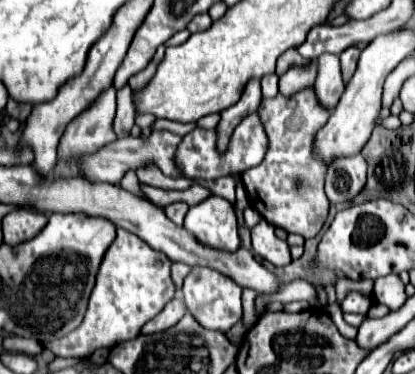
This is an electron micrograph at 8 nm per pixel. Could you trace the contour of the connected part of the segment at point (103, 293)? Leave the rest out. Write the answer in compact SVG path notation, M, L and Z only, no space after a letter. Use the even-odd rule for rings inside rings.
M119 227L115 240L105 253L101 271L97 273L97 283L81 327L43 345L57 357L91 357L97 349L111 349L117 343L135 339L141 327L159 315L173 295L175 285L171 281L171 261L167 255L151 249L143 239Z

